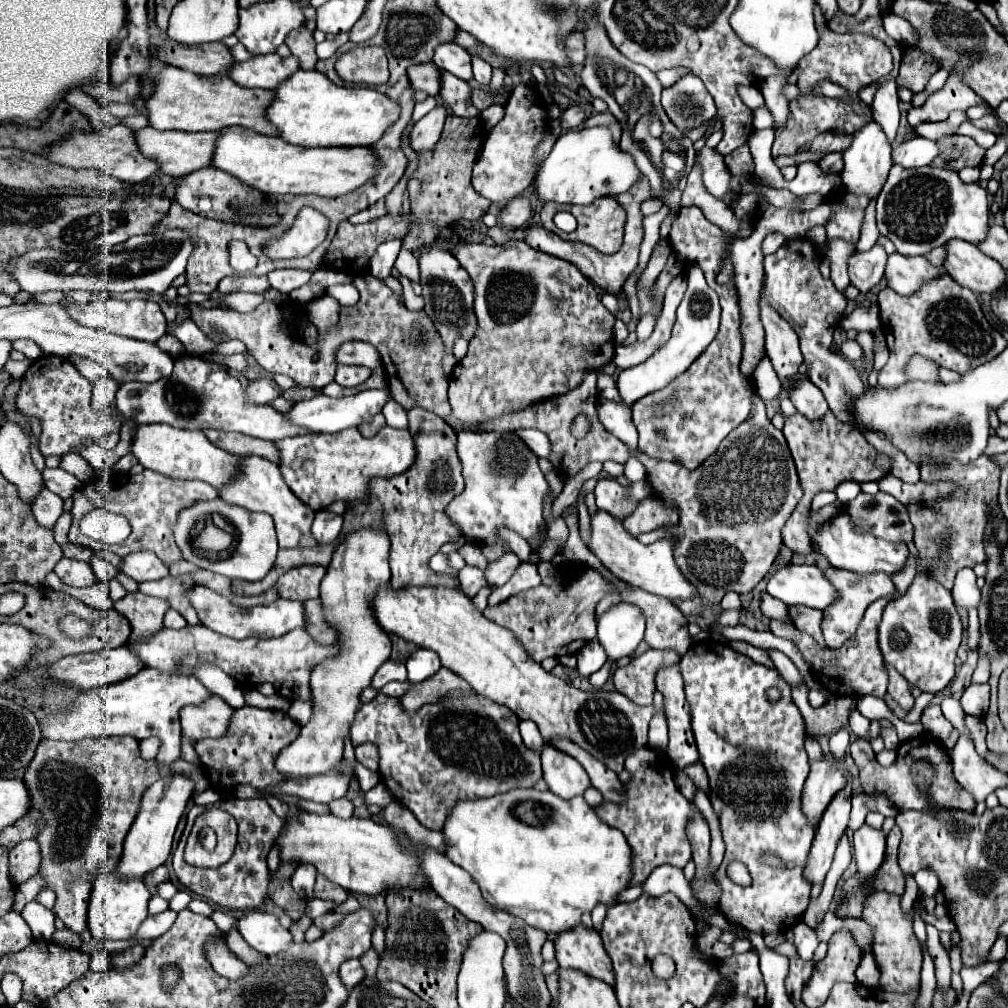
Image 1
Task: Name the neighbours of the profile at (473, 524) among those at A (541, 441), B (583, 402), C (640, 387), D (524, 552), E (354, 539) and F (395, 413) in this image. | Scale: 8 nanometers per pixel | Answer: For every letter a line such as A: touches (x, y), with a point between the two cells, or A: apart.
A: touches (526, 444)
B: touches (500, 430)
C: apart
D: touches (506, 539)
E: apart
F: apart

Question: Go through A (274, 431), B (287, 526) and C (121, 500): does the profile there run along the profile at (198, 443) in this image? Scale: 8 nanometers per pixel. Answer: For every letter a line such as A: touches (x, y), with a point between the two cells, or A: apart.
A: touches (170, 425)
B: touches (236, 474)
C: touches (182, 479)

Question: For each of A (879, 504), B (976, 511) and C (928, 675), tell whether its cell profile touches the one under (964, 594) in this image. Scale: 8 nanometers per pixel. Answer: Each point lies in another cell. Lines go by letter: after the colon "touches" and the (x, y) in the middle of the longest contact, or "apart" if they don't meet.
A: apart
B: touches (957, 573)
C: touches (953, 600)

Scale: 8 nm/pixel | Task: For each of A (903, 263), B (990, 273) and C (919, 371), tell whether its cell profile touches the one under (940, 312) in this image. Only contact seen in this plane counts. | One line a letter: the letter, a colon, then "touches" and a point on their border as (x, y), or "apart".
A: touches (917, 289)
B: touches (961, 284)
C: touches (921, 356)

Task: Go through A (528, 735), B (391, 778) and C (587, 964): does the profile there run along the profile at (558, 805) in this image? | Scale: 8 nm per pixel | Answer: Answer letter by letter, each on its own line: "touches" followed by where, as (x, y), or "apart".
A: apart
B: touches (479, 797)
C: touches (568, 928)

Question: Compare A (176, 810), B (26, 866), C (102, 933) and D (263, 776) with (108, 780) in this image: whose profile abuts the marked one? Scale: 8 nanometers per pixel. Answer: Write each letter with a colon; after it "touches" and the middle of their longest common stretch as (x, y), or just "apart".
A: touches (139, 805)
B: touches (39, 854)
C: touches (89, 901)
D: touches (206, 776)

